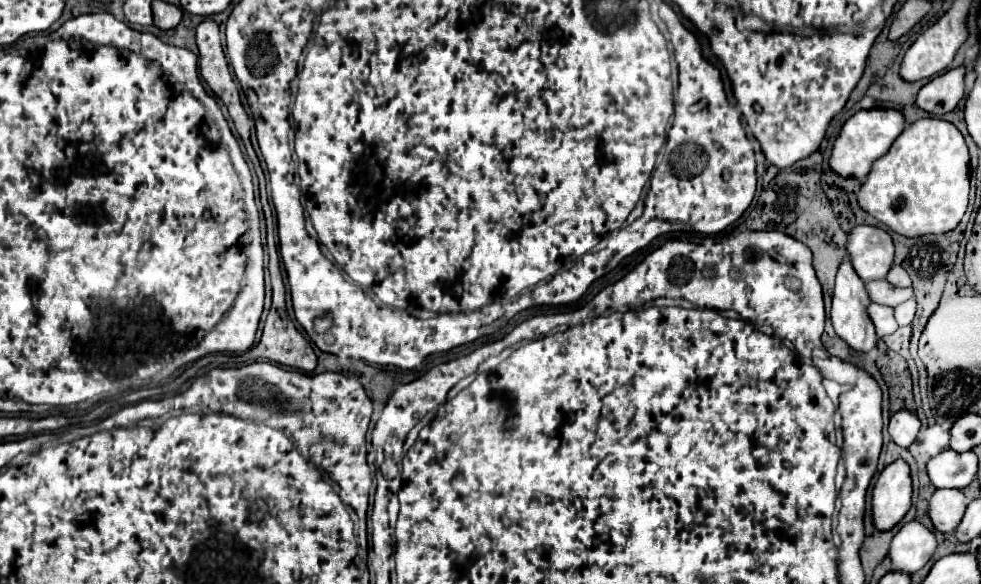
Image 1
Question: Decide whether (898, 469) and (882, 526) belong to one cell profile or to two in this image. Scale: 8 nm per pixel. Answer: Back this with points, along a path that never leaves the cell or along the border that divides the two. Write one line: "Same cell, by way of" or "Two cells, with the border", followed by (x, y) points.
Same cell, by way of (893, 498)

